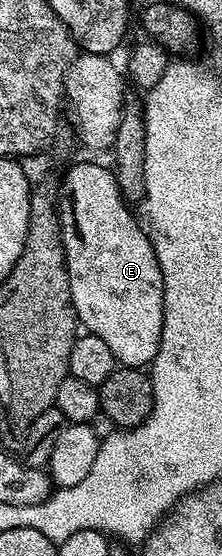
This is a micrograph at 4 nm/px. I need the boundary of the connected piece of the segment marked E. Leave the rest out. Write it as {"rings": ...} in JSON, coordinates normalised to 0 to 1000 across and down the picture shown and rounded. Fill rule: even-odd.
{"rings":[[[365,290],[351,297],[329,297],[293,311],[293,320],[266,326],[266,381],[275,385],[275,428],[293,446],[293,478],[311,496],[311,514],[320,516],[320,538],[347,561],[347,576],[396,597],[446,603],[482,624],[500,624],[500,638],[518,638],[532,653],[563,660],[653,660],[698,646],[716,631],[716,617],[734,603],[734,495],[707,471],[707,460],[689,450],[689,435],[671,430],[671,421],[626,399],[599,392],[604,378],[563,367],[545,356],[545,345],[527,335],[527,320],[505,302],[468,304],[455,297],[432,297],[419,290]]]}

